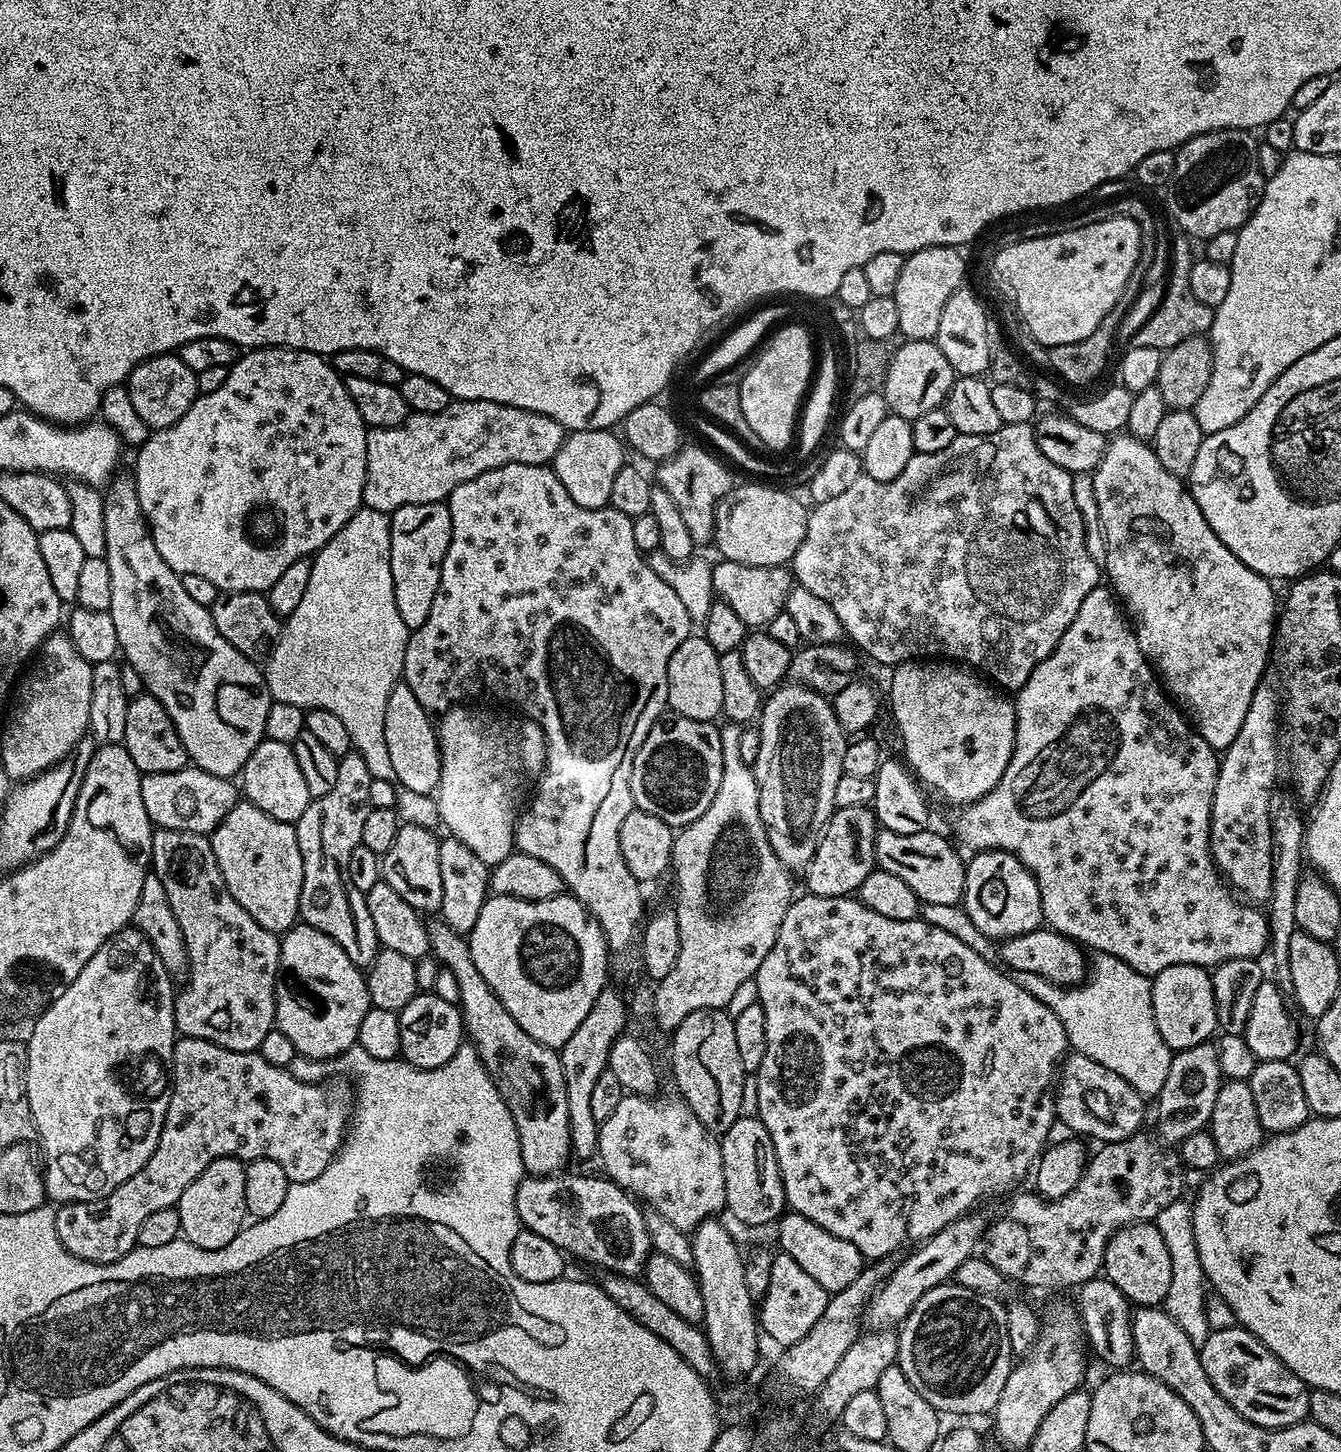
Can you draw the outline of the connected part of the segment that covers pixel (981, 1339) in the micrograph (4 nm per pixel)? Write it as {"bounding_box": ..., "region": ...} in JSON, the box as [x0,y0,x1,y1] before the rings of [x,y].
{"bounding_box":[896,1282,1014,1416],"region":[[[949,1282],[947,1284],[939,1284],[934,1290],[930,1290],[926,1294],[922,1294],[922,1298],[918,1298],[918,1302],[910,1310],[908,1317],[903,1320],[898,1328],[898,1339],[896,1341],[896,1359],[898,1366],[902,1370],[902,1374],[906,1374],[906,1378],[910,1378],[910,1386],[914,1386],[914,1390],[918,1390],[918,1394],[922,1394],[922,1398],[926,1398],[926,1402],[930,1402],[930,1406],[934,1406],[937,1412],[947,1414],[953,1412],[956,1416],[980,1416],[983,1412],[991,1413],[1002,1394],[1002,1386],[1006,1386],[1006,1378],[1010,1378],[1014,1367],[1014,1357],[1012,1347],[1010,1346],[1010,1334],[1006,1326],[1007,1307],[994,1296],[986,1294],[978,1294],[974,1290],[966,1290],[961,1284]]]}

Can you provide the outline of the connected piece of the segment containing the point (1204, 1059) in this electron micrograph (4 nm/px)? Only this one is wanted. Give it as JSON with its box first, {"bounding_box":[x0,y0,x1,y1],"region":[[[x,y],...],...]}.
{"bounding_box":[1154,1042,1222,1146],"region":[[[1209,1042],[1172,1052],[1166,1065],[1168,1073],[1160,1084],[1160,1097],[1156,1100],[1160,1117],[1156,1120],[1154,1136],[1161,1145],[1179,1146],[1183,1140],[1190,1138],[1190,1134],[1203,1132],[1212,1123],[1214,1102],[1222,1083],[1217,1045]]]}

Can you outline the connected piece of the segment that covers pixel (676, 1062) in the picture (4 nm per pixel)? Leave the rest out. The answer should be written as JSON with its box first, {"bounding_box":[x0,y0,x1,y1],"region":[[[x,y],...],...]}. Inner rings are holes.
{"bounding_box":[671,1008,738,1133],"region":[[[711,1008],[710,1010],[694,1010],[671,1033],[672,1036],[672,1076],[676,1079],[675,1091],[680,1099],[685,1100],[690,1110],[706,1126],[706,1130],[712,1133],[712,1120],[714,1114],[724,1114],[720,1088],[716,1082],[716,1076],[712,1074],[710,1062],[722,1060],[716,1056],[722,1054],[738,1054],[738,1045],[734,1035],[734,1019],[723,1008]]]}

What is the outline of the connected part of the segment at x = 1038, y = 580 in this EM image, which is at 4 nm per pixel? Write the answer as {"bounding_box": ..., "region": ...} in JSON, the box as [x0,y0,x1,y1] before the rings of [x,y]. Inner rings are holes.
{"bounding_box":[790,423,1102,690],"region":[[[1031,423],[1001,424],[998,430],[994,430],[994,434],[981,436],[958,434],[954,442],[946,446],[946,450],[938,450],[934,454],[916,452],[910,462],[906,462],[906,470],[902,470],[902,474],[890,482],[878,482],[862,474],[858,482],[853,482],[843,494],[838,494],[838,498],[830,498],[830,502],[815,505],[808,514],[802,546],[798,546],[790,561],[790,571],[799,587],[830,602],[830,610],[838,614],[838,622],[842,622],[845,637],[849,641],[852,639],[851,643],[870,659],[895,666],[903,664],[905,660],[944,657],[969,669],[979,670],[1001,689],[1018,690],[1028,681],[1034,669],[1058,646],[1062,634],[1066,634],[1070,622],[1074,622],[1078,606],[1082,606],[1082,598],[1086,598],[1086,594],[1097,588],[1102,580],[1101,565],[1090,558],[1084,541],[1084,523],[1078,502],[1074,502],[1072,478],[1073,473],[1062,466],[1054,466],[1054,462],[1042,454]]]}

